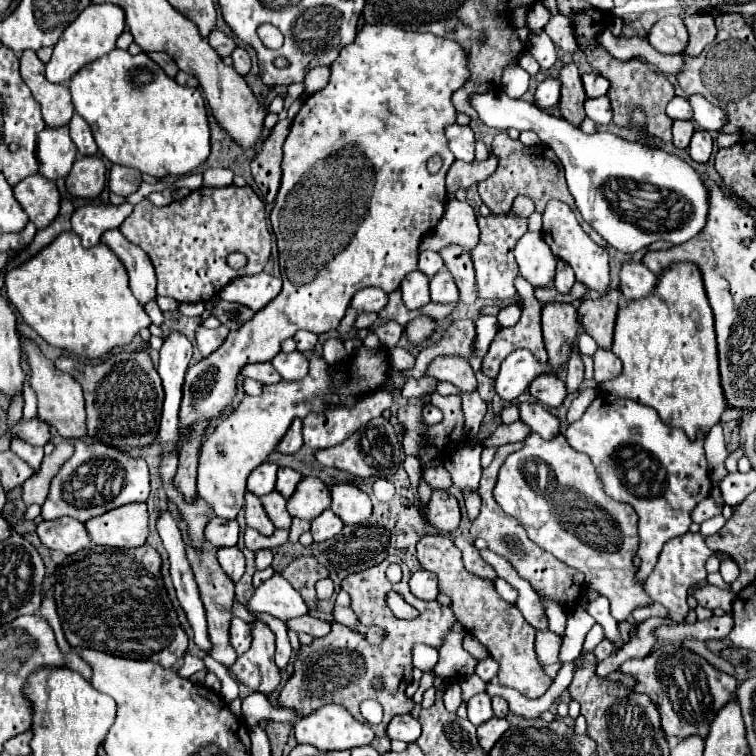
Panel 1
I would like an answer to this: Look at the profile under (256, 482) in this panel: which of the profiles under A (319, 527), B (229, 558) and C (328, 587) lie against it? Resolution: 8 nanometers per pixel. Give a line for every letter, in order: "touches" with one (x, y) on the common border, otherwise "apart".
A: apart
B: apart
C: apart

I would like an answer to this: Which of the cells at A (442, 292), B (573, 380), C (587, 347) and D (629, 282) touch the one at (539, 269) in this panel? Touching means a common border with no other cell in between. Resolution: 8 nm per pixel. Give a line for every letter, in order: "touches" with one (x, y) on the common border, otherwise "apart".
A: apart
B: apart
C: apart
D: apart

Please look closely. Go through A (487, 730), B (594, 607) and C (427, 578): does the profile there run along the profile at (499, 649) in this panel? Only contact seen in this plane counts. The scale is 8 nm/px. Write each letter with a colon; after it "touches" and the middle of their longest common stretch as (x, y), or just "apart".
A: apart
B: apart
C: touches (435, 576)

